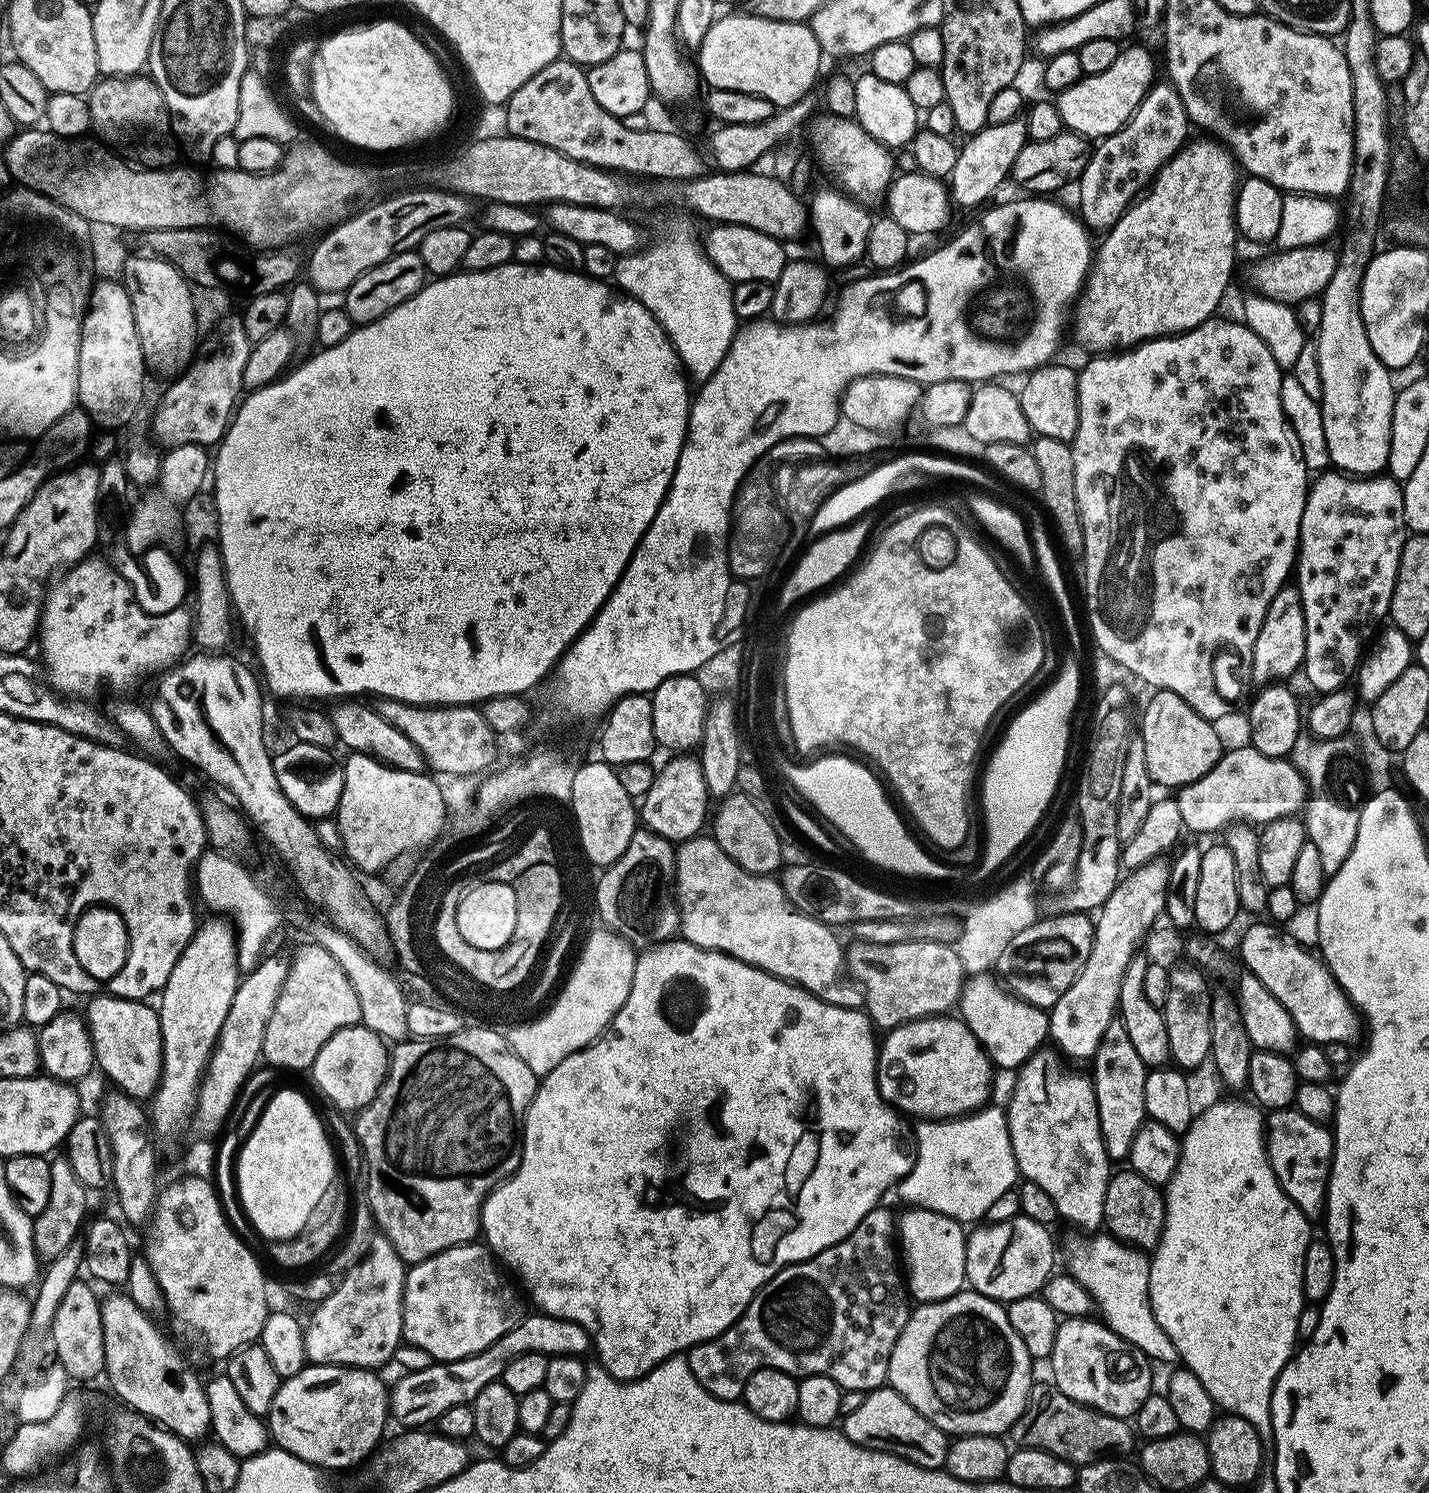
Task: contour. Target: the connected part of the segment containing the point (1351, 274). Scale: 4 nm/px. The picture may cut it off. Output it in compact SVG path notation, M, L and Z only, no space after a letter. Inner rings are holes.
M1345 225L1342 234L1344 240L1337 251L1334 274L1330 282L1320 294L1322 308L1318 338L1315 339L1317 364L1321 378L1321 396L1319 399L1322 427L1325 431L1326 446L1329 450L1331 463L1339 471L1355 476L1380 474L1387 469L1390 454L1390 422L1396 401L1397 389L1392 384L1391 371L1378 358L1370 346L1366 334L1364 319L1361 316L1360 292L1365 272L1377 251L1378 234L1373 230L1360 230Z

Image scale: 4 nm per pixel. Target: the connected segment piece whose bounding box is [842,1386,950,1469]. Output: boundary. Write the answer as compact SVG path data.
M890 1386L875 1388L865 1395L862 1406L856 1407L842 1420L842 1431L850 1442L863 1448L873 1448L879 1452L889 1452L901 1456L903 1460L914 1462L923 1468L944 1468L950 1437L943 1432L930 1418L922 1418L902 1394L898 1394Z

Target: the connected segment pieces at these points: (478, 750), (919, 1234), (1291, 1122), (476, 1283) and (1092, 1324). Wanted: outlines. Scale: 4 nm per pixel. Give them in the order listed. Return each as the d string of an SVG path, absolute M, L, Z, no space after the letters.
M385 698L377 699L374 707L379 716L394 726L394 730L400 730L418 748L433 773L446 771L476 776L493 763L492 755L497 755L497 733L488 725L479 707L407 704Z
M913 1207L900 1220L898 1244L906 1265L906 1287L916 1302L945 1300L957 1296L966 1284L966 1228L946 1214Z
M1272 1110L1266 1116L1268 1160L1285 1194L1310 1222L1323 1221L1328 1207L1328 1180L1332 1177L1334 1136L1325 1125L1295 1110Z
M473 1242L452 1247L407 1269L401 1333L407 1343L426 1350L433 1361L461 1360L478 1354L498 1342L521 1319L516 1292L500 1273L501 1265L491 1255L485 1256L485 1247L478 1245Z
M1064 1318L1050 1357L1055 1387L1071 1400L1111 1416L1135 1417L1147 1396L1153 1395L1152 1368L1144 1353L1127 1344L1096 1318Z

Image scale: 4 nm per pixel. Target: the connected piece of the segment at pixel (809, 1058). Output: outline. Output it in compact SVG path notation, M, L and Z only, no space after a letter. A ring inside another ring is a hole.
M683 938L656 942L645 947L636 958L630 994L618 1010L616 1017L613 1018L612 1023L605 1028L603 1036L592 1041L581 1052L570 1054L562 1062L558 1062L558 1066L554 1066L554 1070L547 1072L539 1081L536 1096L524 1116L524 1153L520 1159L520 1169L488 1195L488 1201L484 1203L484 1209L480 1212L480 1227L483 1239L488 1239L487 1247L489 1249L492 1247L491 1251L505 1265L508 1263L524 1279L524 1284L528 1287L533 1302L540 1307L537 1309L541 1313L569 1320L587 1330L591 1347L594 1352L596 1348L597 1354L600 1355L599 1363L614 1379L622 1381L642 1379L645 1374L654 1371L662 1361L669 1360L677 1353L687 1353L688 1349L694 1345L723 1334L746 1310L746 1306L752 1301L754 1294L767 1280L774 1278L774 1274L778 1274L787 1264L797 1264L803 1260L809 1260L811 1256L817 1256L822 1250L842 1242L842 1238L849 1236L858 1226L858 1222L862 1222L862 1218L866 1218L866 1214L870 1214L870 1210L883 1201L880 1199L883 1198L884 1191L891 1184L892 1187L899 1185L900 1181L907 1176L912 1168L912 1160L909 1153L907 1156L900 1149L899 1142L896 1141L896 1120L888 1113L888 1108L884 1105L883 1098L880 1097L880 1088L876 1085L878 1036L876 1040L875 1034L877 1035L871 1019L863 1011L855 1008L843 1008L837 1004L827 1004L825 1000L815 996L808 989L801 988L799 984L794 984L791 980L784 980L781 976L771 976L770 973L763 972L754 964L748 964L745 960L729 956L727 952L714 952L700 948L697 944L692 944Z

